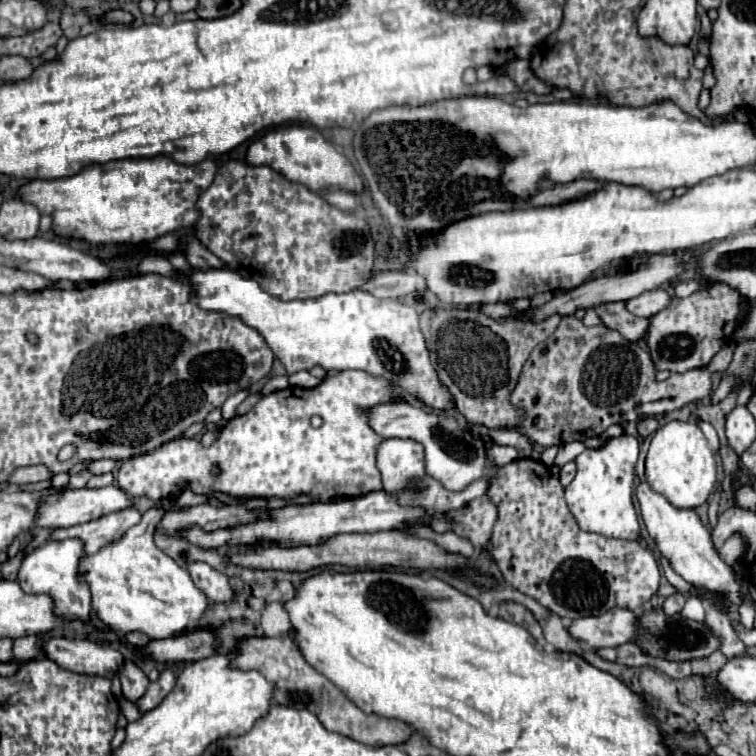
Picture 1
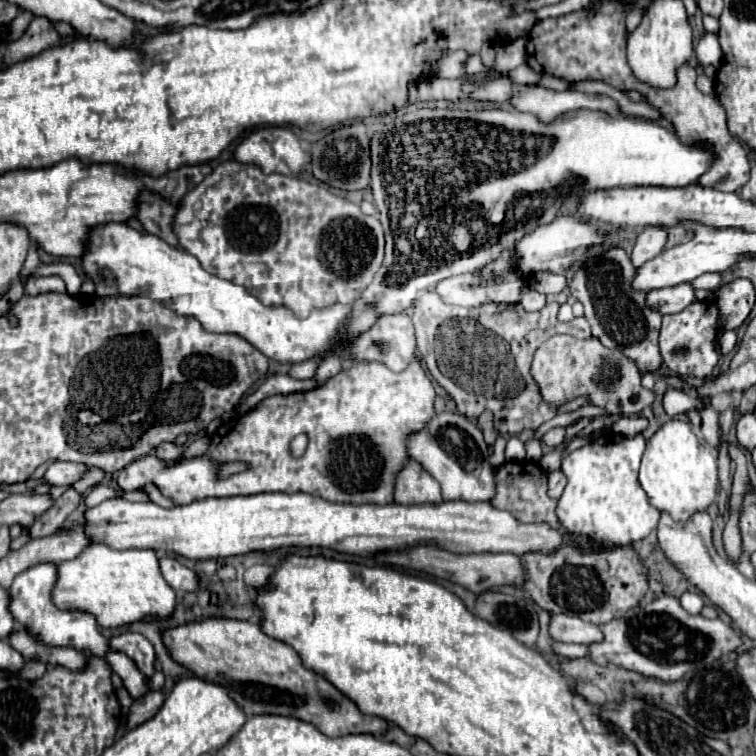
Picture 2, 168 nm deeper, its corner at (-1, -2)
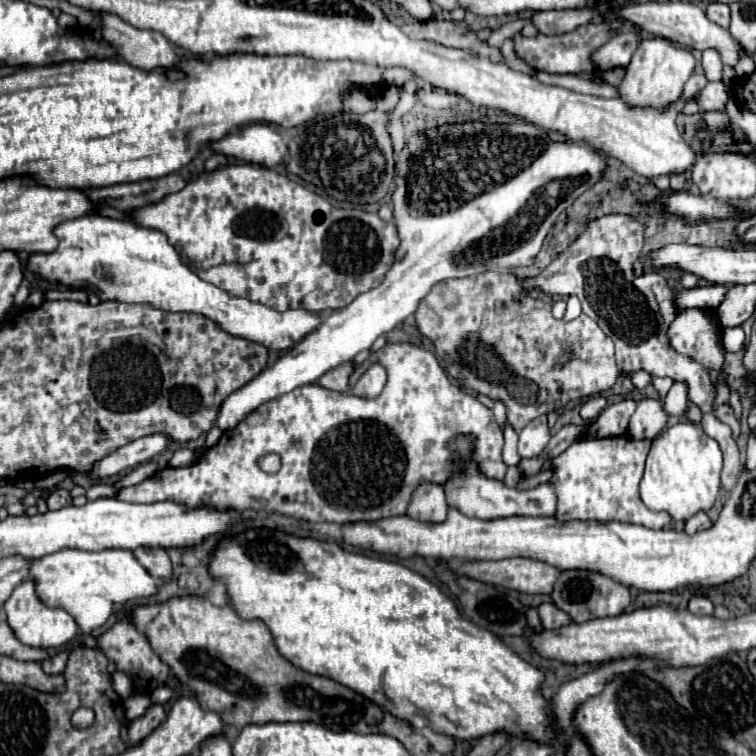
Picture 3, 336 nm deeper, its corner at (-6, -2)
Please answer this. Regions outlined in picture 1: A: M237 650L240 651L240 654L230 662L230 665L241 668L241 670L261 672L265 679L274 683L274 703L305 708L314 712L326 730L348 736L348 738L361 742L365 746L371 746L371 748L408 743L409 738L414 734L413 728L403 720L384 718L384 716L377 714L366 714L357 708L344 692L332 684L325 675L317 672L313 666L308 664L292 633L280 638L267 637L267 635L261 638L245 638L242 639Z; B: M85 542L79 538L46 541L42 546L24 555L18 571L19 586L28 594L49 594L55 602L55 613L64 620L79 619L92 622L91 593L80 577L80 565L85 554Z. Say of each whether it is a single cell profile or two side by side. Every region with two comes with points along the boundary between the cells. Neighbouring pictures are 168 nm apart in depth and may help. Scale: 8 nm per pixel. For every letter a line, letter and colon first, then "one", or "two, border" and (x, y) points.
A: one
B: one

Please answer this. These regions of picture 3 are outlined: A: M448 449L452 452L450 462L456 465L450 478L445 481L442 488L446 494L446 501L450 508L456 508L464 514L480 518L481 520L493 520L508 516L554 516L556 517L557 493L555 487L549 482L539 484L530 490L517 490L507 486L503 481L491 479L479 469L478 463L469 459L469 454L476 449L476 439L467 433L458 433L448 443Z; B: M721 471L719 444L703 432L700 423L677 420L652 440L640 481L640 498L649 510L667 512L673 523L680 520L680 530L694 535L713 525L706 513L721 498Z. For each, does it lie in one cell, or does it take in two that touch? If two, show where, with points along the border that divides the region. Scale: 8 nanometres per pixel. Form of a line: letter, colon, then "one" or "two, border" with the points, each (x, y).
A: one
B: two, border (705, 513), (702, 510), (697, 511), (681, 524)

